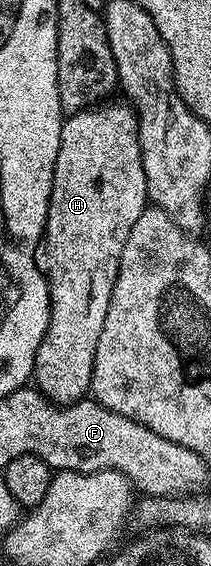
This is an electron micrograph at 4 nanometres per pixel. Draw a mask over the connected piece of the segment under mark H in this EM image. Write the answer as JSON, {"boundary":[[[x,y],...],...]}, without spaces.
{"boundary":[[[124,101],[121,102],[113,102],[110,106],[101,106],[105,104],[90,105],[84,110],[70,113],[61,123],[59,156],[55,160],[49,215],[45,221],[45,233],[43,235],[43,273],[49,284],[49,323],[47,324],[47,332],[43,336],[43,344],[39,344],[39,352],[35,356],[35,364],[33,365],[36,389],[40,390],[50,402],[58,404],[80,402],[90,393],[93,384],[95,348],[99,344],[99,332],[103,332],[103,320],[107,320],[107,304],[111,300],[119,260],[123,256],[123,244],[127,244],[127,236],[131,236],[131,228],[135,228],[135,220],[139,220],[141,213],[147,209],[149,193],[143,176],[143,156],[137,139],[137,114],[133,111],[132,106]]]}

